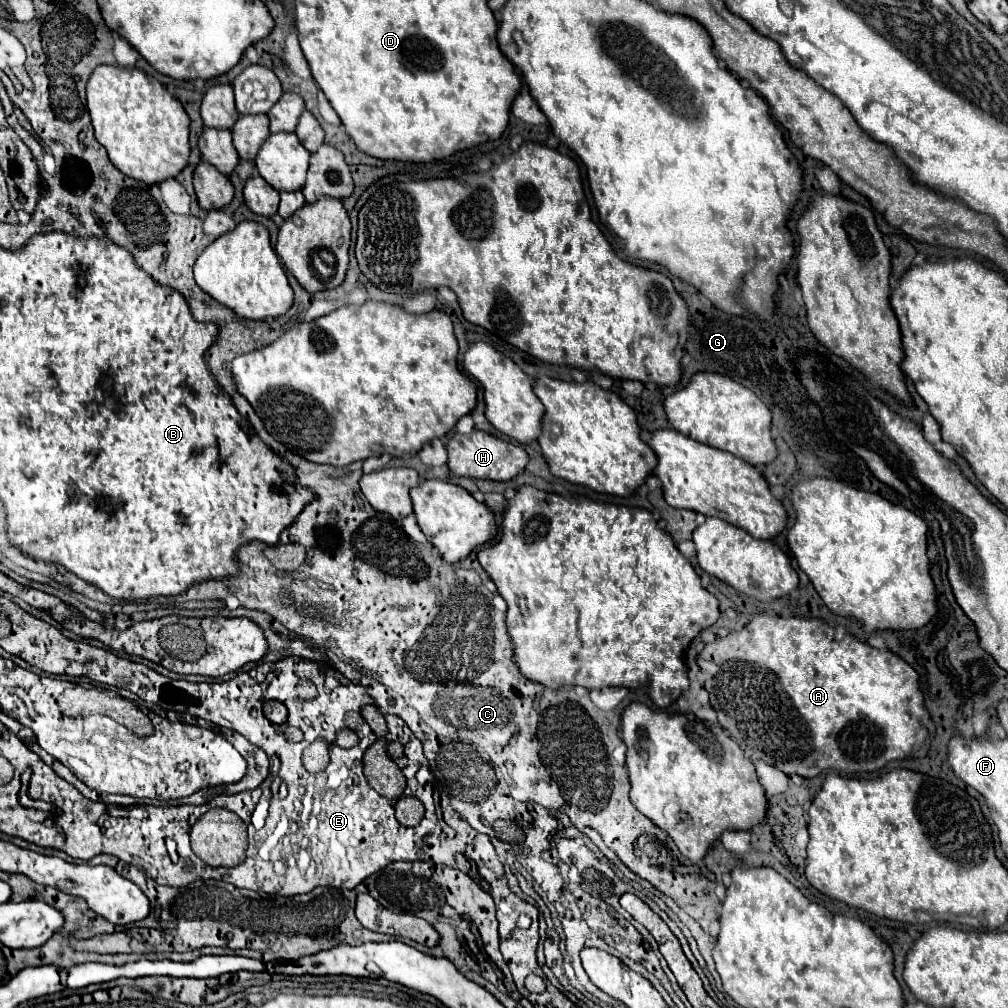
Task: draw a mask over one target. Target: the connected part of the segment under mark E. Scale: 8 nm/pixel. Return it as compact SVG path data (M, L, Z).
M349 776L343 784L339 784L339 788L323 792L323 795L319 792L314 795L313 791L311 800L302 799L306 789L298 782L286 782L286 784L288 795L285 799L271 799L265 826L255 832L255 828L247 823L249 844L246 859L243 864L229 868L226 873L226 882L239 889L267 892L270 896L282 897L307 894L317 886L353 890L365 878L379 872L387 864L401 860L401 824L395 818L397 800L379 796L367 784L365 777Z

